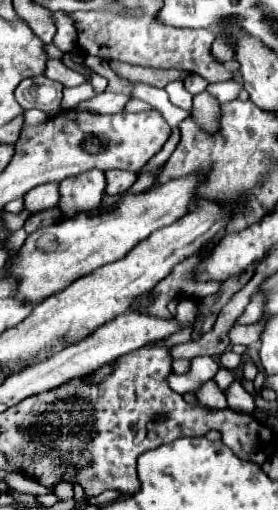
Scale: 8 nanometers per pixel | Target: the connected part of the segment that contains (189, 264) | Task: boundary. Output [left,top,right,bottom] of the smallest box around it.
[146,250,220,318]

